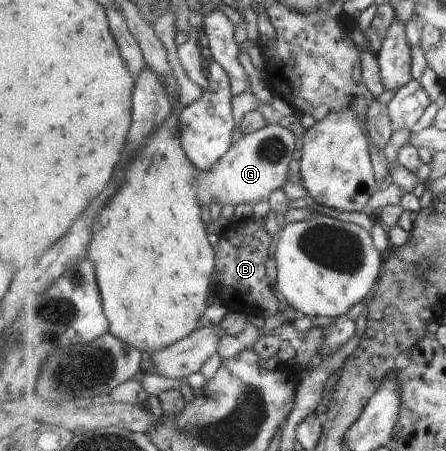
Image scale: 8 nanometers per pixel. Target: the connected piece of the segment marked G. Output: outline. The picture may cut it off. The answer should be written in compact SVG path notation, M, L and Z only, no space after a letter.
M269 123L264 129L244 134L212 171L200 170L202 205L219 201L222 205L258 205L268 201L276 191L284 190L290 179L290 167L301 147L299 137L288 127Z

